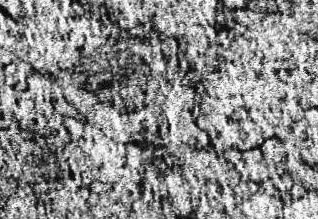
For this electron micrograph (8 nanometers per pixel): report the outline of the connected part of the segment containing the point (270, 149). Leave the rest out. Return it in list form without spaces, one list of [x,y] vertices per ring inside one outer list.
[[[271,136],[271,138],[267,138],[261,146],[259,146],[259,150],[261,150],[261,154],[263,154],[263,160],[265,160],[265,164],[267,164],[267,168],[269,170],[273,170],[279,162],[281,162],[281,158],[283,158],[283,148],[281,148],[281,140],[277,138],[277,136]]]

